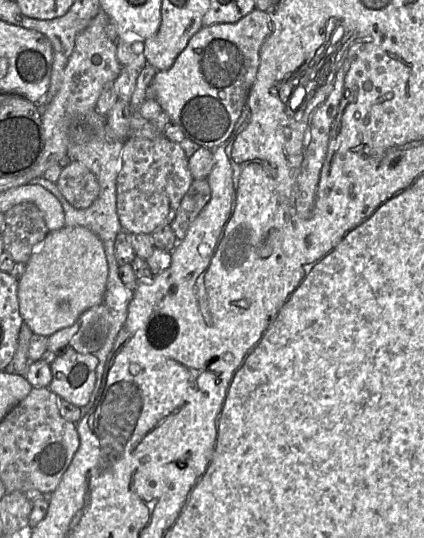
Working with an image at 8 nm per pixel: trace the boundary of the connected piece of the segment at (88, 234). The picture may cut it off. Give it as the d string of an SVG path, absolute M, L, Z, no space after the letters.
M64 226L60 230L49 232L45 239L42 241L42 243L40 243L40 245L32 253L28 262L25 264L25 272L18 281L19 311L23 319L23 322L27 326L29 326L29 328L34 334L43 335L47 337L51 336L53 333L57 332L60 329L73 325L83 312L103 302L106 291L107 279L108 263L106 253L104 250L103 243L97 235L95 235L92 231L82 226Z

